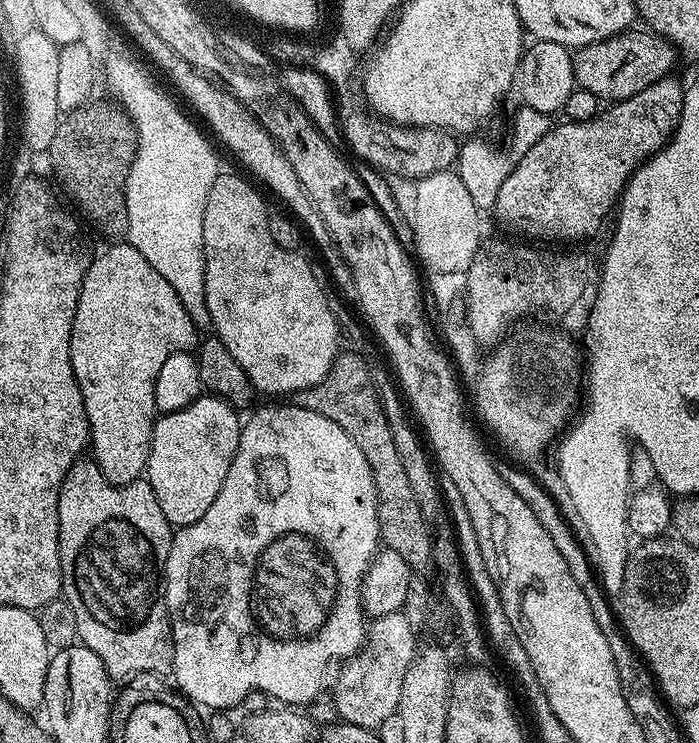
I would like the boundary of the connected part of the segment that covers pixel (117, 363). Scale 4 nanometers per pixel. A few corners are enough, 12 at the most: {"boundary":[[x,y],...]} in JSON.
{"boundary":[[123,242],[86,270],[70,362],[91,459],[145,475],[158,372],[198,329]]}

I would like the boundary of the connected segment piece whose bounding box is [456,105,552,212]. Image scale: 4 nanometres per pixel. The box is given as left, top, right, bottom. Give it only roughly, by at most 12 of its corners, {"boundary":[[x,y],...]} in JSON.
{"boundary":[[521,105],[504,150],[480,138],[461,143],[456,171],[480,212],[552,127]]}

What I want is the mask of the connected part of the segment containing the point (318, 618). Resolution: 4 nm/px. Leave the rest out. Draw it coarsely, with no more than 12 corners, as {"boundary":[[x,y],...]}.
{"boundary":[[243,421],[173,531],[175,687],[318,699],[382,544],[358,444]]}

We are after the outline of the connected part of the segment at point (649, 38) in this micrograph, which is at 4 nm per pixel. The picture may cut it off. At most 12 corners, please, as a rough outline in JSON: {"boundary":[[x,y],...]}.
{"boundary":[[620,32],[573,55],[577,85],[625,100],[673,75],[676,47]]}

